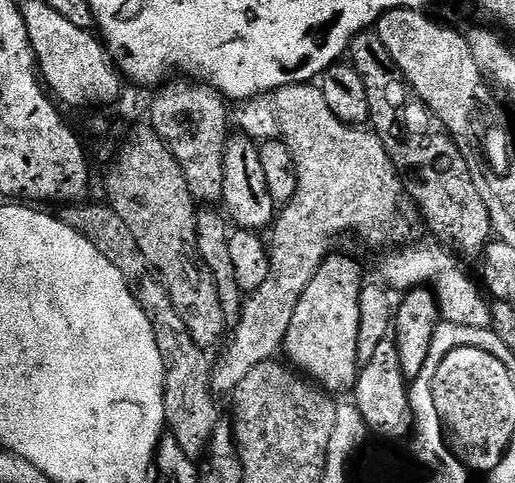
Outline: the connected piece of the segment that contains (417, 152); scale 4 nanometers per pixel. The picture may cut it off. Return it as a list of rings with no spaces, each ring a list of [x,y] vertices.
[[[368,29],[355,35],[348,47],[348,56],[352,66],[361,75],[368,94],[368,122],[371,129],[385,146],[386,155],[393,161],[400,174],[406,177],[405,190],[408,198],[414,206],[417,205],[426,227],[433,233],[432,238],[459,255],[475,249],[484,250],[493,235],[488,209],[485,201],[477,195],[465,157],[457,148],[452,135],[448,133],[446,125],[416,97],[404,75],[397,69],[393,57],[385,49],[385,45],[381,44],[378,32]]]

